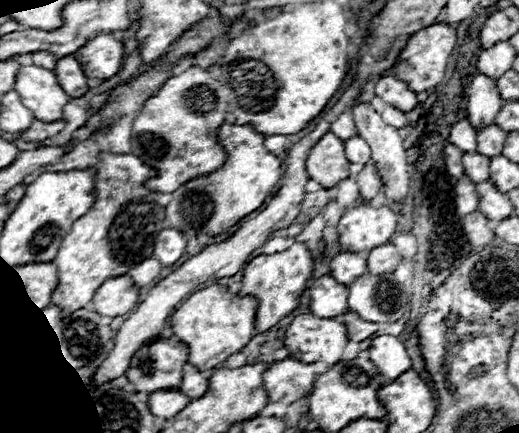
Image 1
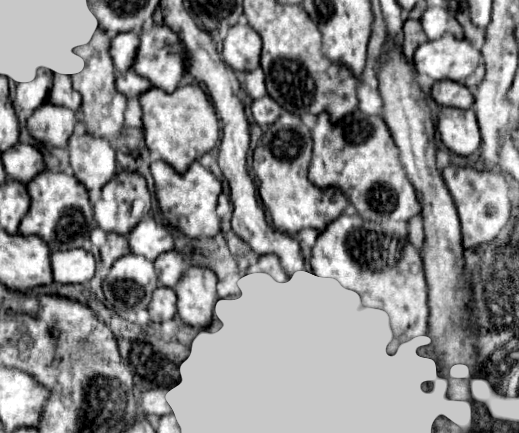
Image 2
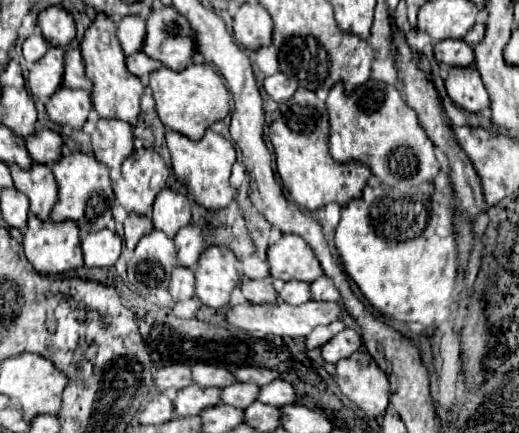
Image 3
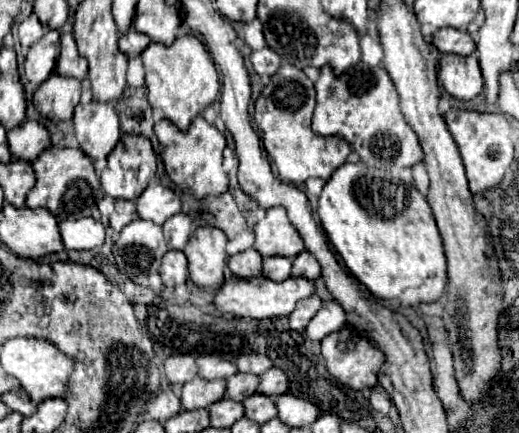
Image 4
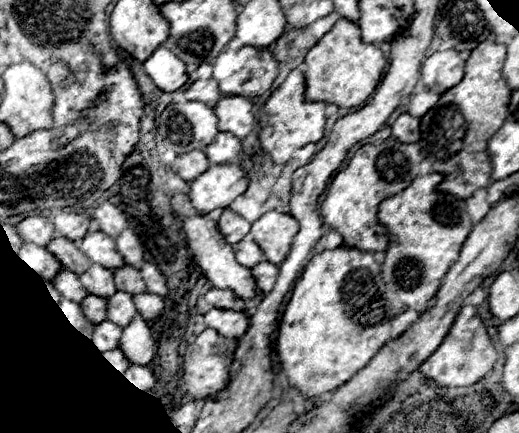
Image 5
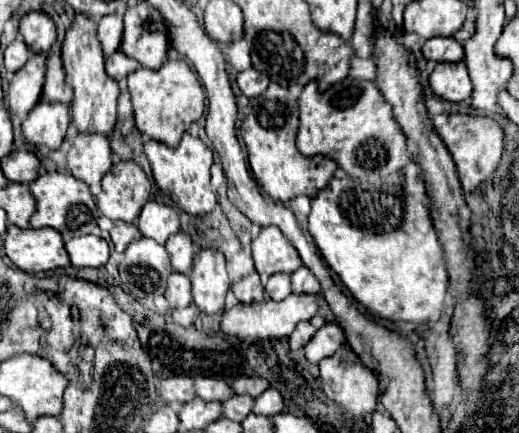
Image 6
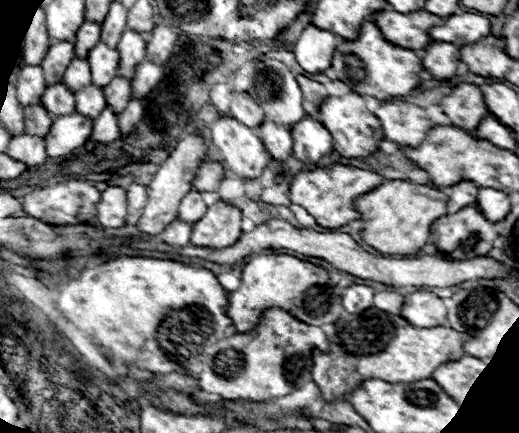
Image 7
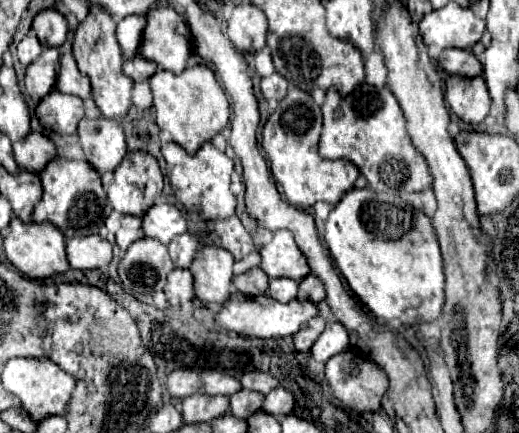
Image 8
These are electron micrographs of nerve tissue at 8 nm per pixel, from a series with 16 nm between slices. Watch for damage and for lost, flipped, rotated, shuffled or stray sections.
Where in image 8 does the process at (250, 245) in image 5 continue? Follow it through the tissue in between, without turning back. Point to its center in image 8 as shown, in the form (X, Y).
(284, 291)

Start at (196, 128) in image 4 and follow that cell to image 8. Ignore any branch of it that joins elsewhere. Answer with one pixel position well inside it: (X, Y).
(201, 182)

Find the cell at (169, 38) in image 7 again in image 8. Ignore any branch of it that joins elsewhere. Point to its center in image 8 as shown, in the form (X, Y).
(181, 384)

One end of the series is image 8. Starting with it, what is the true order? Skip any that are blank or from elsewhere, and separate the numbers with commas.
8, 4, 2, 5, 6, 3, 1, 7

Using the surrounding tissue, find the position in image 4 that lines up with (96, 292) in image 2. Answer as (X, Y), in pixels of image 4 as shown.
(107, 257)

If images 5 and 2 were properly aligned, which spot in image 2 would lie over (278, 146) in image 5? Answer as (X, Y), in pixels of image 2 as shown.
(201, 224)

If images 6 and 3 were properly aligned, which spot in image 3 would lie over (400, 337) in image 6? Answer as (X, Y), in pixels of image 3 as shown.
(410, 338)

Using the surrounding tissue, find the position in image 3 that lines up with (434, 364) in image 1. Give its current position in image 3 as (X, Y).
(76, 287)

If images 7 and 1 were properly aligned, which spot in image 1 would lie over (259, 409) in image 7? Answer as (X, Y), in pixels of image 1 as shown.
(138, 96)

